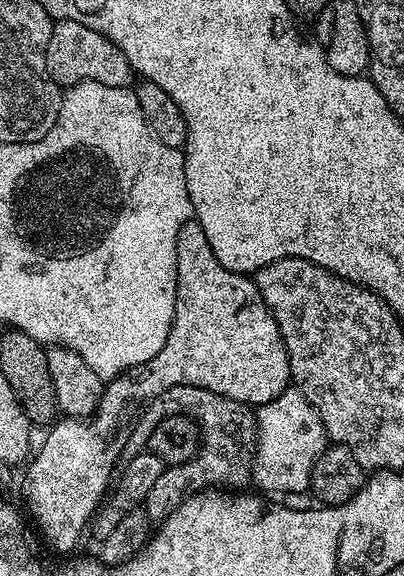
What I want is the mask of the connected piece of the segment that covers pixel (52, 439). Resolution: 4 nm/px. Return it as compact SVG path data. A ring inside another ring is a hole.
M194 219L187 221L178 231L176 240L176 314L162 351L158 351L154 359L144 361L138 367L130 367L107 382L99 407L87 420L79 417L57 420L47 430L49 433L45 435L36 458L34 453L27 462L29 465L24 473L24 497L28 500L28 509L33 517L31 520L34 525L36 520L35 528L43 544L48 544L56 553L68 553L79 543L80 536L86 533L109 492L108 480L112 477L112 468L115 467L116 460L119 462L123 458L126 439L132 426L136 424L136 418L140 416L146 403L159 398L170 387L206 387L206 391L214 391L226 399L259 407L278 399L278 395L289 388L291 380L284 336L280 333L274 315L266 307L255 280L251 276L222 267L214 251L210 251L210 243L206 243L206 231L202 231L202 227Z

